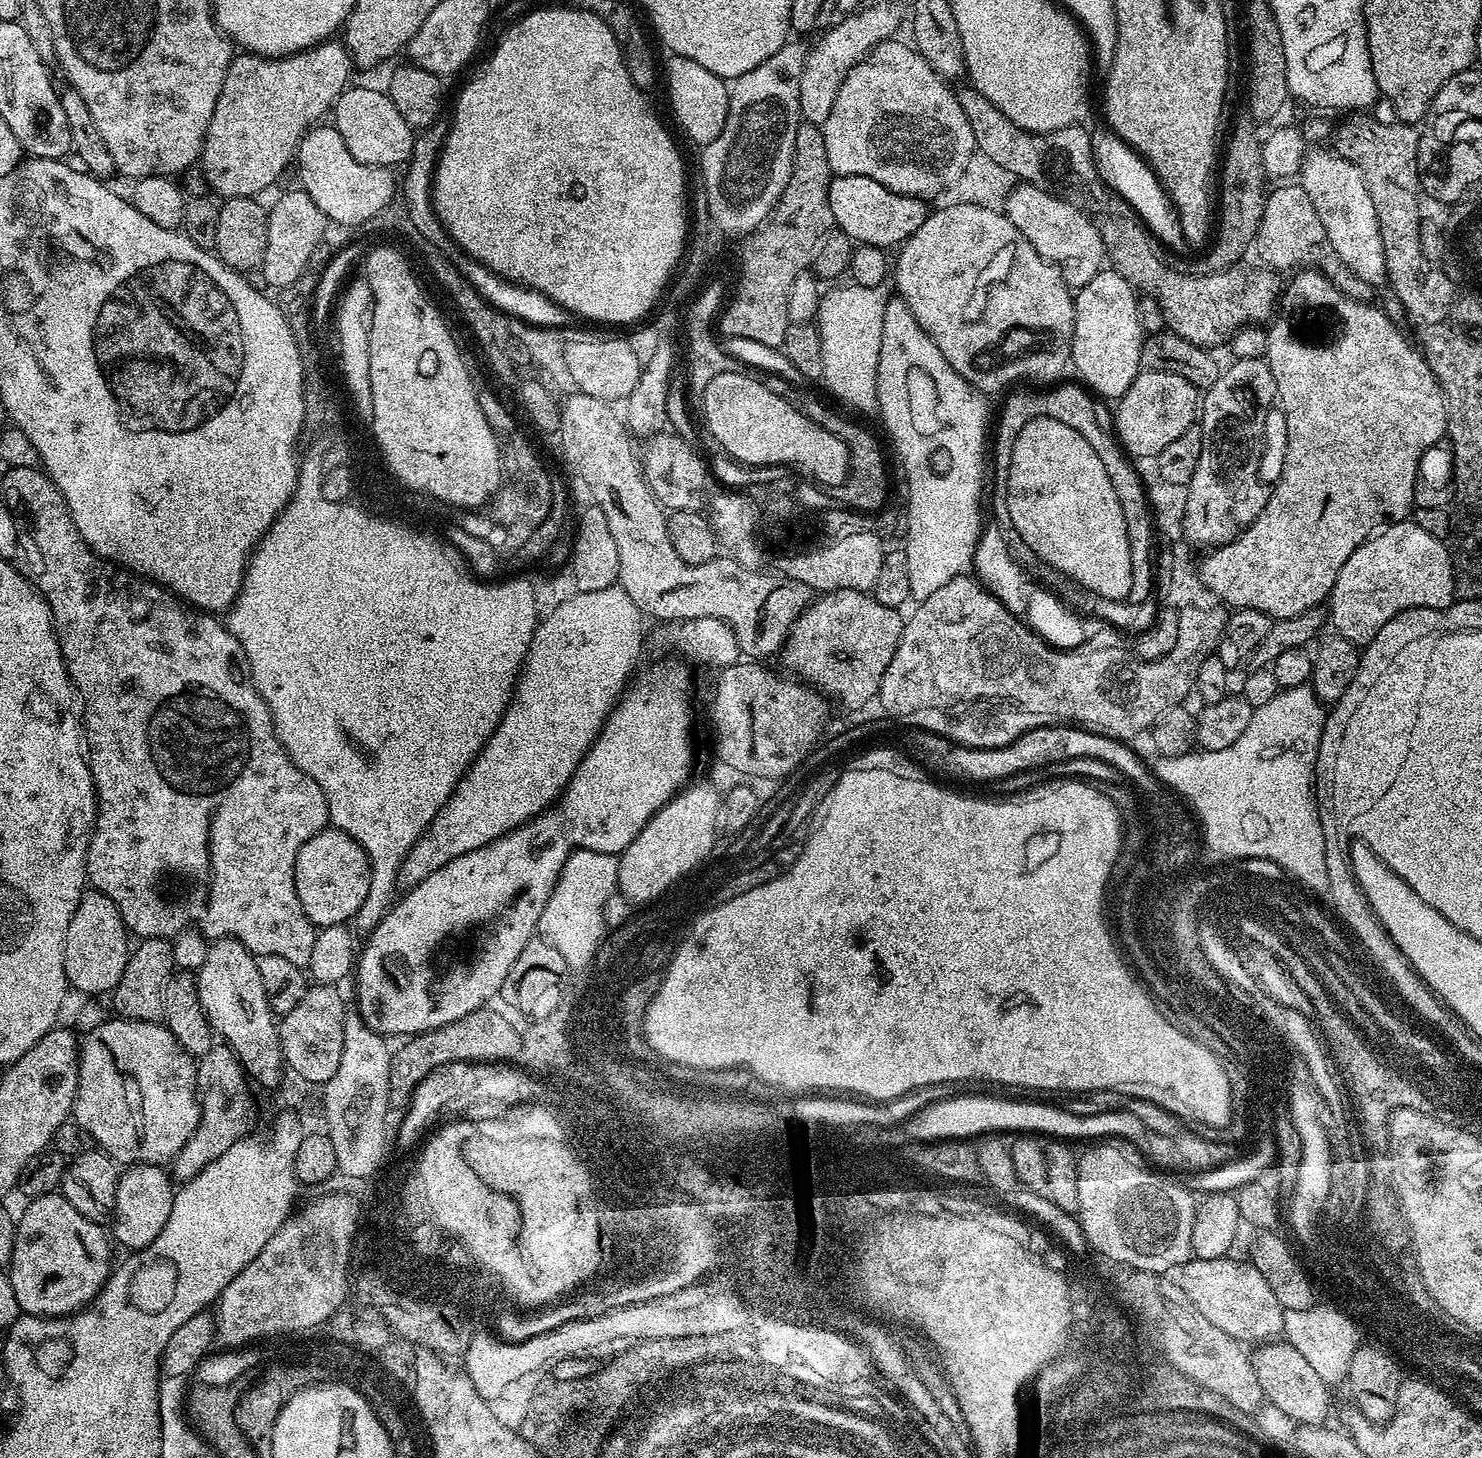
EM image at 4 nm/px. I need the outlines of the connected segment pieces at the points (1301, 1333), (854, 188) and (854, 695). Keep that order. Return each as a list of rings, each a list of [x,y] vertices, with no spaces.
[[[1313,1306],[1306,1310],[1285,1311],[1282,1336],[1294,1350],[1306,1358],[1310,1370],[1314,1370],[1326,1385],[1333,1386],[1345,1379],[1352,1349],[1360,1347],[1362,1337],[1354,1330],[1354,1322],[1343,1310],[1336,1306],[1329,1307]]]
[[[833,175],[828,182],[828,192],[835,227],[845,232],[857,245],[869,244],[885,250],[891,249],[891,244],[899,246],[910,238],[910,234],[914,234],[914,230],[918,230],[918,226],[922,226],[922,222],[926,222],[930,211],[929,205],[924,205],[927,203],[921,197],[892,192],[886,186],[882,186],[882,182],[874,182],[874,178],[865,176]]]
[[[838,590],[823,593],[797,616],[784,643],[782,657],[788,668],[793,668],[795,675],[803,683],[811,685],[821,694],[827,694],[838,703],[845,704],[845,709],[860,710],[863,704],[877,699],[882,674],[886,674],[886,666],[890,666],[890,658],[894,658],[901,634],[904,632],[905,621],[901,611],[884,606],[876,601],[872,594],[858,590]]]

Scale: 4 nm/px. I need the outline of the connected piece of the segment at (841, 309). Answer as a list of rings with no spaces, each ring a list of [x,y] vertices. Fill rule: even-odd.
[[[849,283],[847,287],[839,286],[834,294],[829,295],[827,302],[820,302],[818,329],[821,342],[822,384],[825,384],[838,399],[845,400],[850,407],[857,408],[860,412],[875,413],[878,402],[878,356],[882,350],[882,314],[886,293],[883,287],[871,288],[853,283]]]

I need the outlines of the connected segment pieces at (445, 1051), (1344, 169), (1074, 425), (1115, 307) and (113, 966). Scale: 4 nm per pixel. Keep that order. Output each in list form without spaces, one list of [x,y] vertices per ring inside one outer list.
[[[474,1012],[468,1014],[466,1018],[458,1018],[458,1022],[450,1022],[429,1032],[421,1032],[419,1036],[405,1039],[401,1043],[404,1045],[391,1053],[389,1074],[391,1095],[397,1100],[407,1101],[428,1074],[436,1067],[446,1066],[447,1063],[462,1063],[473,1058],[481,1058],[483,1061],[504,1061],[517,1052],[515,1041],[516,1036],[500,1018]]]
[[[1311,149],[1305,153],[1300,171],[1298,173],[1299,183],[1310,195],[1311,202],[1318,212],[1318,218],[1322,221],[1325,240],[1328,241],[1330,249],[1342,263],[1358,277],[1359,280],[1371,285],[1373,289],[1380,289],[1387,283],[1387,272],[1385,270],[1385,247],[1382,246],[1381,228],[1377,218],[1377,211],[1370,198],[1368,187],[1361,176],[1361,172],[1348,159],[1343,159],[1333,151]]]
[[[1065,382],[1057,383],[1055,386],[1044,386],[1041,392],[1012,392],[1009,391],[1003,397],[1004,405],[1000,408],[1000,421],[995,421],[994,424],[994,444],[996,440],[996,465],[991,465],[990,472],[996,475],[996,481],[991,481],[990,492],[992,488],[992,512],[996,515],[995,523],[1000,526],[1010,525],[1010,506],[1008,505],[1008,467],[1010,466],[1010,454],[1014,442],[1018,438],[1018,434],[1022,430],[1022,426],[1026,426],[1026,422],[1030,422],[1034,418],[1054,418],[1058,422],[1066,422],[1066,426],[1070,426],[1070,430],[1078,430],[1078,434],[1082,434],[1082,438],[1086,438],[1086,442],[1090,442],[1090,446],[1094,446],[1094,454],[1098,454],[1098,458],[1104,456],[1112,456],[1112,448],[1117,444],[1117,441],[1110,435],[1109,430],[1098,426],[1097,418],[1094,415],[1094,399],[1091,391],[1085,390],[1079,383],[1064,384]]]
[[[1102,270],[1075,293],[1074,303],[1071,367],[1076,367],[1079,379],[1097,397],[1115,402],[1130,390],[1130,382],[1142,370],[1140,355],[1146,333],[1139,320],[1137,289],[1116,271]]]
[[[85,891],[66,930],[64,969],[69,985],[75,991],[77,988],[78,991],[85,992],[88,998],[100,998],[103,992],[108,994],[115,990],[126,970],[130,955],[128,940],[130,941],[130,933],[116,903],[101,892]]]

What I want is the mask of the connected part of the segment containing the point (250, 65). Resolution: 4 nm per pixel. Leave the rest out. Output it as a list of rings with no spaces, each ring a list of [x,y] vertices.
[[[329,38],[322,44],[315,44],[305,52],[293,56],[258,56],[255,54],[233,55],[232,64],[224,73],[222,94],[210,126],[204,135],[204,146],[200,150],[199,167],[204,167],[204,176],[217,197],[230,196],[259,197],[295,161],[296,149],[304,133],[317,123],[324,111],[331,109],[340,93],[349,87],[348,75],[354,72],[352,57],[339,39]]]

